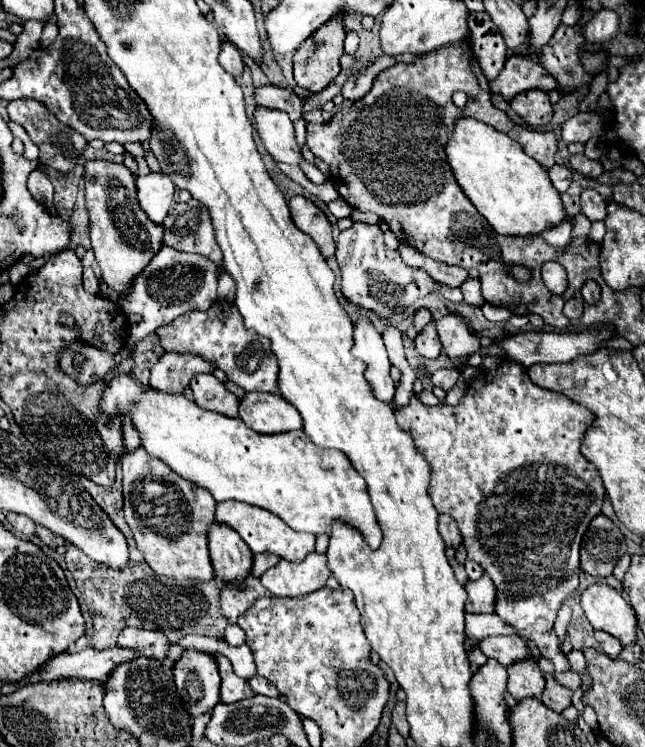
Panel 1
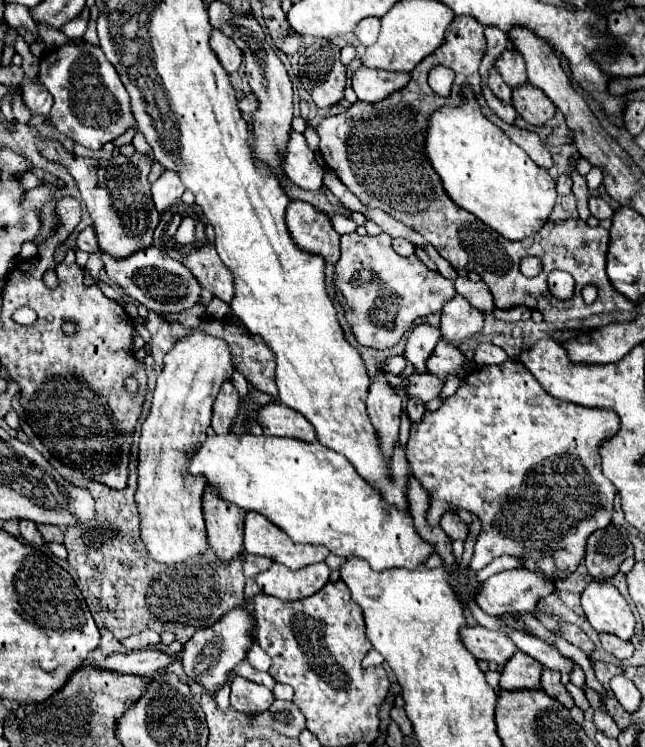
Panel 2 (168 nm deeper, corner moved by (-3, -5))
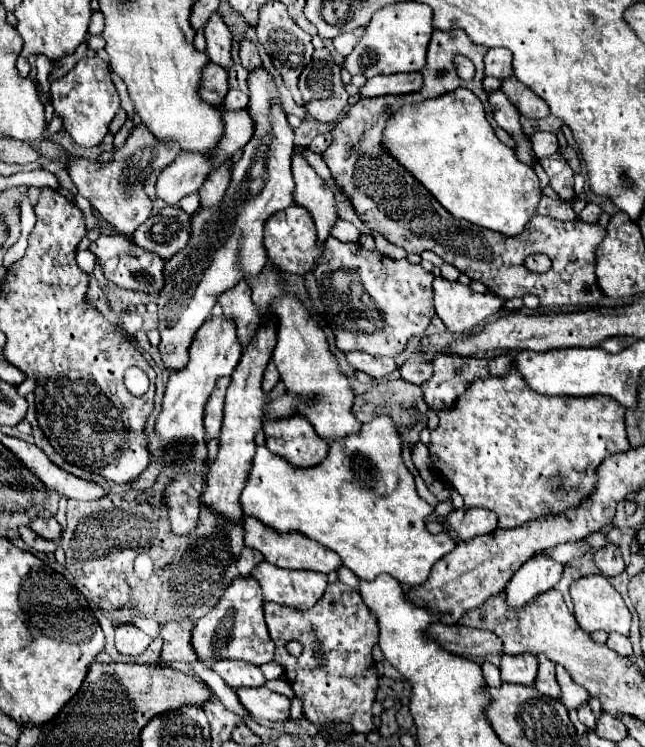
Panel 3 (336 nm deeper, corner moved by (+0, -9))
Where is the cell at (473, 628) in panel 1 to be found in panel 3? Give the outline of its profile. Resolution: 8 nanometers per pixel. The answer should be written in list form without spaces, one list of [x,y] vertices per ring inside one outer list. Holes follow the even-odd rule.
[[[556,665],[556,673],[558,673],[558,685],[560,685],[560,703],[568,711],[578,709],[580,705],[588,703],[590,693],[584,687],[580,687],[564,667],[560,669],[560,665]]]

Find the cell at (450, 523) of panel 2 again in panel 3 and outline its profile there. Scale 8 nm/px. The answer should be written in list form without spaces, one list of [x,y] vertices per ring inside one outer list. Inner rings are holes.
[[[462,507],[452,511],[446,517],[446,527],[454,529],[458,533],[458,537],[462,541],[468,541],[476,535],[484,535],[484,533],[492,533],[496,529],[496,513],[488,511],[488,509],[480,509],[480,507]]]

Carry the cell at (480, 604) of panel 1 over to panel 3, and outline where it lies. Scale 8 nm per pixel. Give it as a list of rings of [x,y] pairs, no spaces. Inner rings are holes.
[[[544,555],[532,557],[508,581],[506,585],[508,605],[512,607],[526,605],[528,601],[532,601],[532,597],[552,589],[560,581],[562,571],[564,571],[564,565],[550,557],[544,557]]]

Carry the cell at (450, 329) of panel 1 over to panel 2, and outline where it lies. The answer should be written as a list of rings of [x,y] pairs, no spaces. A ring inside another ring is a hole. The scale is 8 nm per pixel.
[[[453,297],[441,311],[441,335],[447,341],[465,341],[483,327],[483,313],[465,297]]]

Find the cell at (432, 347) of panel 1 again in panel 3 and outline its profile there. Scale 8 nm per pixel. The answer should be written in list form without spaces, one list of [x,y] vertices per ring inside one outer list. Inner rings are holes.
[[[508,353],[498,355],[496,359],[478,359],[478,357],[448,357],[448,355],[438,355],[438,361],[434,361],[434,377],[422,385],[424,391],[424,401],[426,405],[440,413],[444,409],[452,409],[456,399],[466,393],[466,389],[476,381],[484,377],[502,377],[510,371],[512,357]]]

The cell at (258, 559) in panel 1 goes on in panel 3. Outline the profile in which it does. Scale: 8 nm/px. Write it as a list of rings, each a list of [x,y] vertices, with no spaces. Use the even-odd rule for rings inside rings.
[[[246,547],[246,549],[240,553],[240,557],[238,557],[238,561],[236,561],[236,567],[238,567],[238,571],[240,571],[242,575],[250,575],[250,571],[254,569],[254,565],[260,563],[260,561],[264,561],[262,553],[256,551],[256,549],[248,549],[248,547]]]

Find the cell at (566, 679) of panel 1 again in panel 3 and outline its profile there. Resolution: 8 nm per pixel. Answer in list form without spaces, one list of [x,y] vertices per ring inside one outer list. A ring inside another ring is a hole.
[[[582,705],[582,707],[578,709],[578,717],[580,717],[580,721],[582,721],[590,731],[596,729],[596,719],[594,719],[594,715],[592,715],[592,711],[590,711],[588,705]]]

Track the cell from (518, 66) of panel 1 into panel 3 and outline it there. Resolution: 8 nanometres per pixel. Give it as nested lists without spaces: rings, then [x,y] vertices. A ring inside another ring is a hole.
[[[504,47],[488,49],[488,53],[484,55],[484,69],[486,69],[486,75],[496,77],[496,79],[510,77],[512,75],[512,53],[508,53],[508,49]]]

